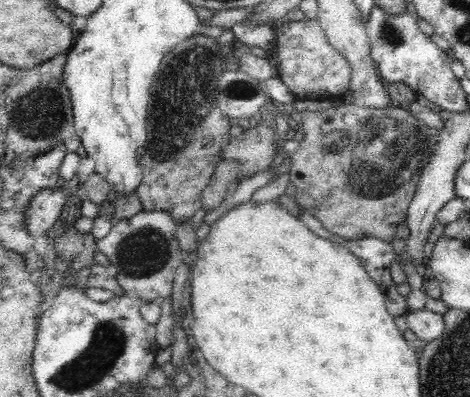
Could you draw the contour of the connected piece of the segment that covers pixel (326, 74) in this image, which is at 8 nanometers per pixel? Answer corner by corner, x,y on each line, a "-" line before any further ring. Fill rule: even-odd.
307,19
276,24
273,50
279,58
279,78
298,101
328,101
351,90
351,66
327,39
320,21

